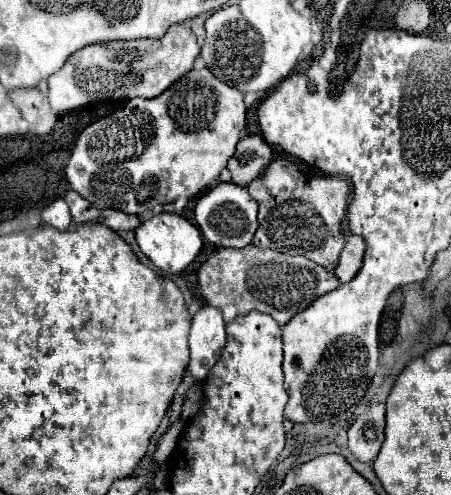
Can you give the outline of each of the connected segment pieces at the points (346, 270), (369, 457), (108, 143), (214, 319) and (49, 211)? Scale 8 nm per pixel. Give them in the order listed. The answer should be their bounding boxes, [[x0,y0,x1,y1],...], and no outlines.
[[335,236,365,282],[349,404,385,462],[65,68,245,214],[189,306,225,382],[41,198,71,230]]

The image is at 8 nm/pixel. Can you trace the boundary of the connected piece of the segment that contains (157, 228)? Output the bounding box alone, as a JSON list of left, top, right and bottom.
[135,212,203,274]

